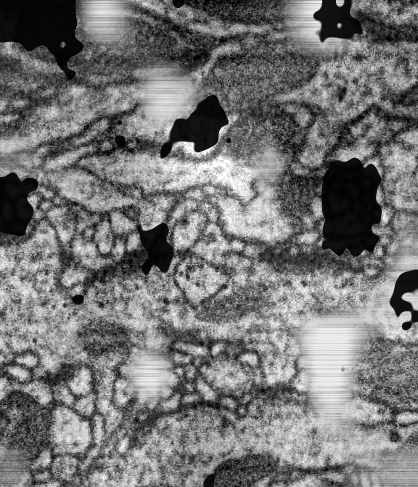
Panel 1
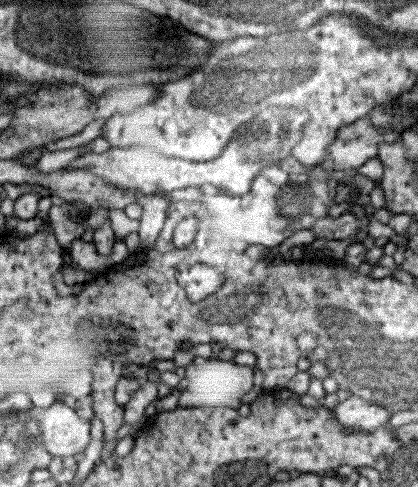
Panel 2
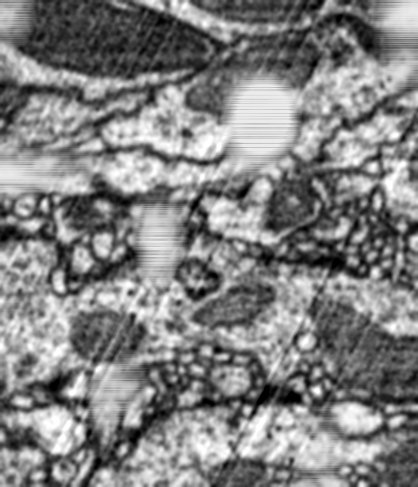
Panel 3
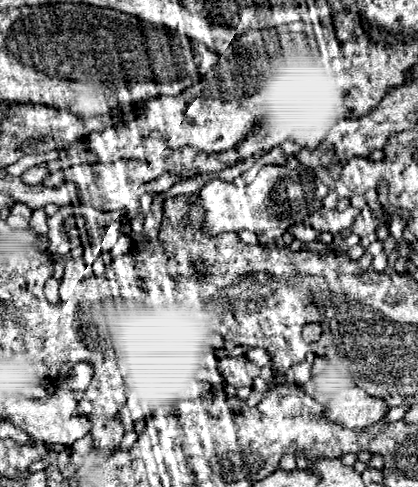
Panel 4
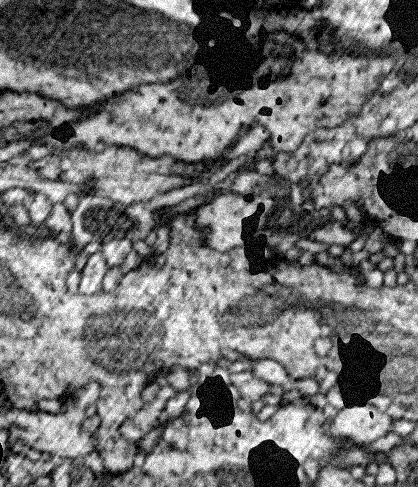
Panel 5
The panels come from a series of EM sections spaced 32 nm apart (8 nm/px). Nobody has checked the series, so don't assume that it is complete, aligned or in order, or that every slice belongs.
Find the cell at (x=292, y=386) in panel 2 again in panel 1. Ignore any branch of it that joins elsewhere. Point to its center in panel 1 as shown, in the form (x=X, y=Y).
(x=300, y=384)

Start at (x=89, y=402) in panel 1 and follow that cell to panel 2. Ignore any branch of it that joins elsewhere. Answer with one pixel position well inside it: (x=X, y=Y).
(x=84, y=408)

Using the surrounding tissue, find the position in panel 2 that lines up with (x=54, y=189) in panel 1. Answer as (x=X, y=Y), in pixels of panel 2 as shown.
(x=54, y=189)

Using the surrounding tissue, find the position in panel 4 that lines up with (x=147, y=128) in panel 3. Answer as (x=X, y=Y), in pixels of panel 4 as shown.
(x=141, y=139)

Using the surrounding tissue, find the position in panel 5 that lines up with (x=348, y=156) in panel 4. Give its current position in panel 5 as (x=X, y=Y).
(x=325, y=164)

